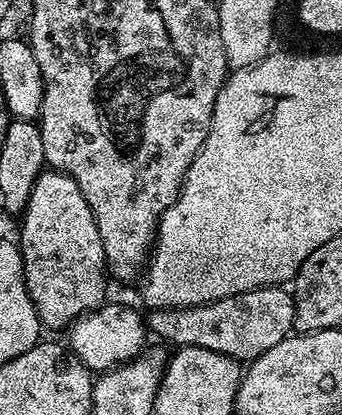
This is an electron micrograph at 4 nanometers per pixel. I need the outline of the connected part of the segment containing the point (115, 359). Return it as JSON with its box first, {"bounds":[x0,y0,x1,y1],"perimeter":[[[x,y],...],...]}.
{"bounds":[67,302,147,374],"perimeter":[[[106,302],[86,316],[80,316],[68,329],[67,335],[67,344],[73,353],[89,367],[90,372],[100,374],[142,355],[147,324],[135,309],[120,308],[117,304]]]}

